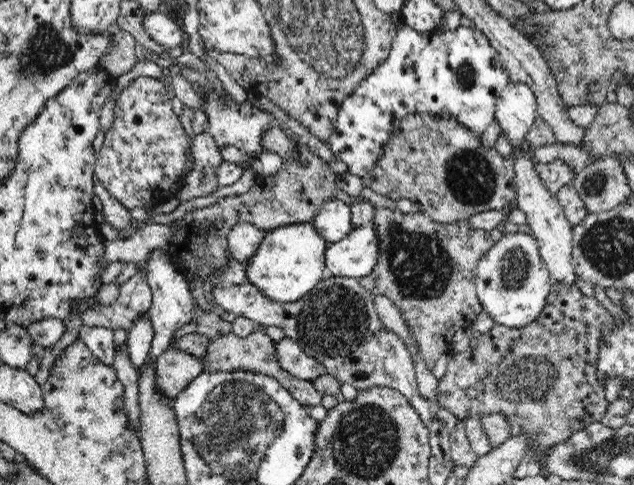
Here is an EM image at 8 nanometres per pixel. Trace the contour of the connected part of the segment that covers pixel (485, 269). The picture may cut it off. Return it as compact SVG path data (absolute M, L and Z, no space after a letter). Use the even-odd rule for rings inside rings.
M504 232L502 239L477 263L475 284L482 309L490 319L498 325L520 329L541 316L554 281L534 237L520 232Z

